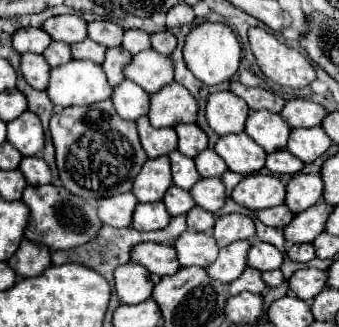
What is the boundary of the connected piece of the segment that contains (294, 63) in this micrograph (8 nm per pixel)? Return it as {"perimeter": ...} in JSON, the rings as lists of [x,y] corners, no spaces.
{"perimeter":[[[254,27],[248,31],[252,53],[266,77],[286,87],[306,87],[316,79],[314,65],[298,49],[278,41],[266,29]]]}

